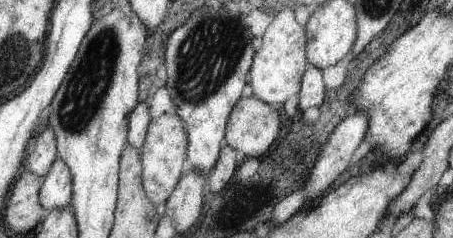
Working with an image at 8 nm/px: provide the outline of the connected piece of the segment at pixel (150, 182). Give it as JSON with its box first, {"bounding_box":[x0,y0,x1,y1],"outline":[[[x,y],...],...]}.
{"bounding_box":[140,113,189,204],"outline":[[[164,113],[150,121],[148,133],[146,133],[146,139],[140,151],[142,163],[145,164],[145,189],[153,204],[165,203],[186,172],[186,165],[188,165],[186,145],[189,145],[189,139],[186,139],[187,133],[188,131],[184,131],[183,120],[175,114]]]}

